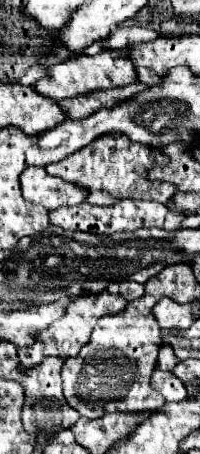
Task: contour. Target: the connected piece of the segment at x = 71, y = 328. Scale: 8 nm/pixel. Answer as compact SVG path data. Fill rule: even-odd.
M103 291L99 295L85 295L85 297L75 297L69 307L67 307L67 313L61 321L55 321L53 325L49 325L49 329L45 329L45 333L37 333L37 339L33 345L29 347L19 347L19 359L25 367L29 365L39 365L43 361L43 357L47 355L55 355L55 357L73 357L79 353L79 349L89 341L89 335L95 327L95 319L97 317L103 317L107 313L119 313L123 307L127 305L127 301L119 295L111 295L109 291ZM95 309L99 309L99 313L95 313Z

